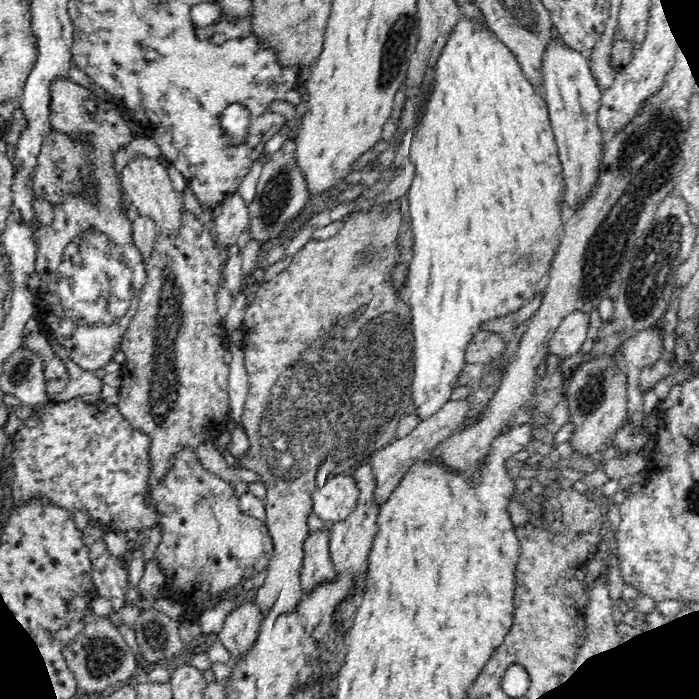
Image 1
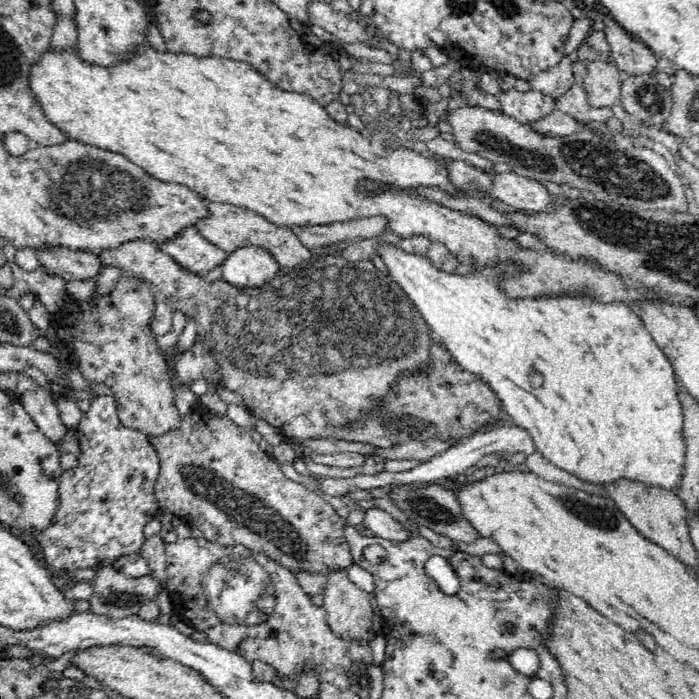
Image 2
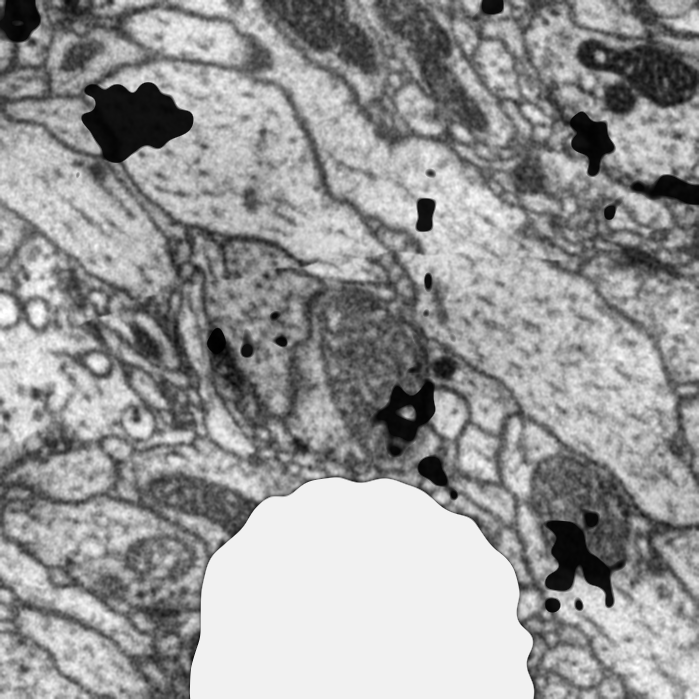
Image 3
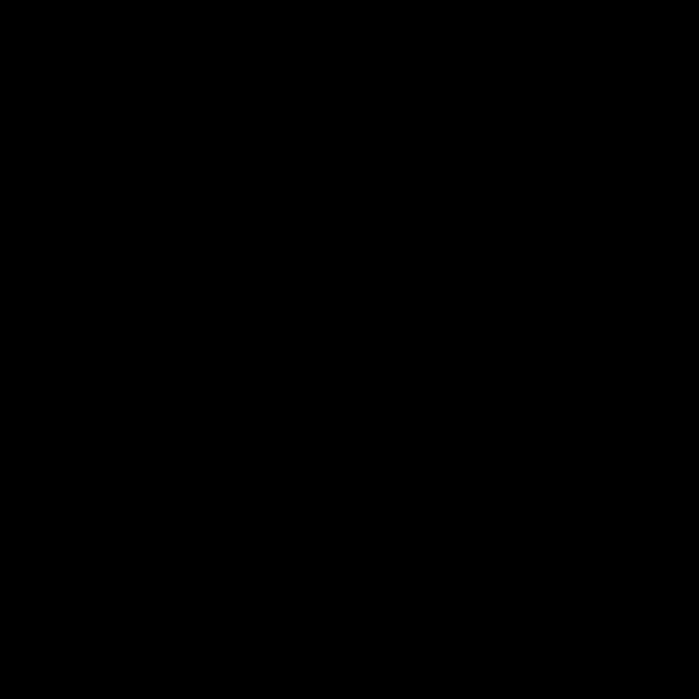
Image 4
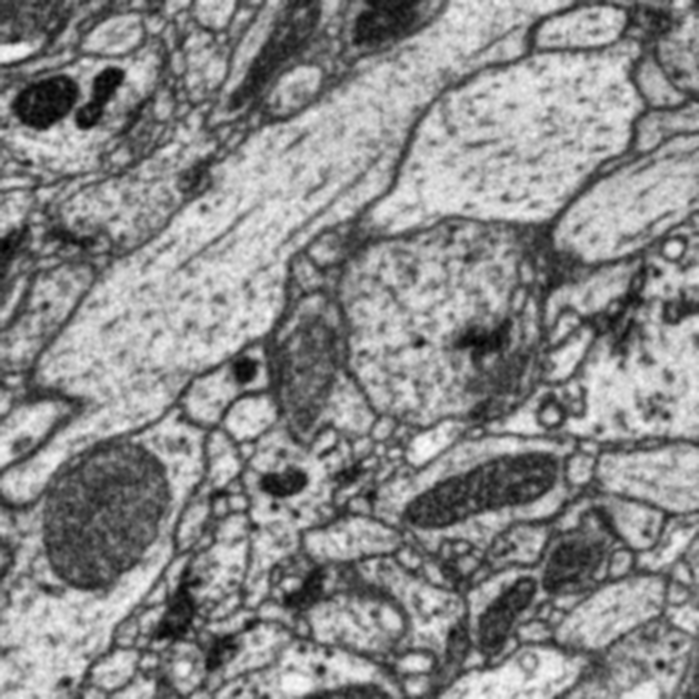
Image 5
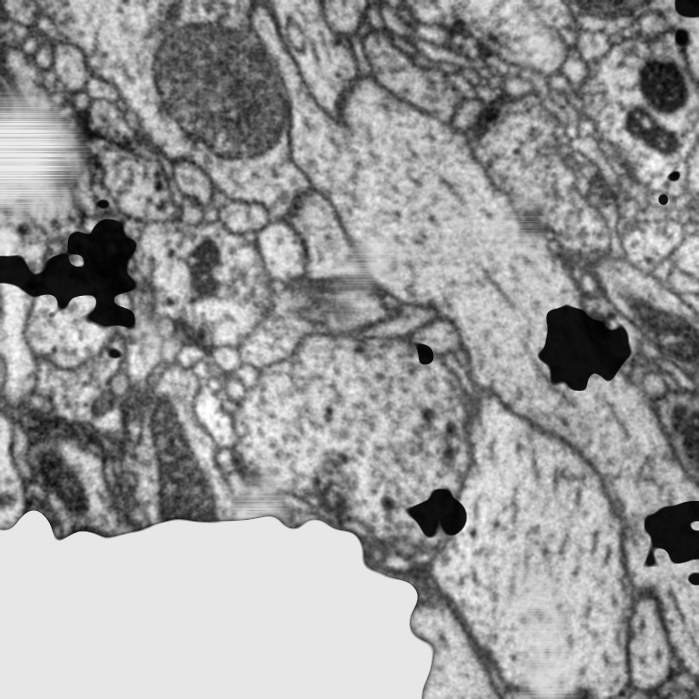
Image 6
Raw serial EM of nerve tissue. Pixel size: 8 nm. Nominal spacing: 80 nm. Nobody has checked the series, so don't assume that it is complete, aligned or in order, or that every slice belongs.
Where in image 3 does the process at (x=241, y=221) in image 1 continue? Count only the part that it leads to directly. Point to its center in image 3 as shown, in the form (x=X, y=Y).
(x=140, y=381)

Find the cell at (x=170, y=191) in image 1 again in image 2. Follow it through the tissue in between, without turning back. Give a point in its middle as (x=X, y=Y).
(x=349, y=615)

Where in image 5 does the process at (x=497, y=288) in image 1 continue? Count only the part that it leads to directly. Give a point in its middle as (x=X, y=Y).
(x=515, y=146)

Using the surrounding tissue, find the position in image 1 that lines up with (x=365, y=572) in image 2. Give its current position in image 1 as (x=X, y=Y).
(x=184, y=186)

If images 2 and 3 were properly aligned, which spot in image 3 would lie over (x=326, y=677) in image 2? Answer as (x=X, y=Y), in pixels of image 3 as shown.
(x=36, y=524)

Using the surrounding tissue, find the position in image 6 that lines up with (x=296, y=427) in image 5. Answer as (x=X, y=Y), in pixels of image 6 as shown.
(x=258, y=286)

